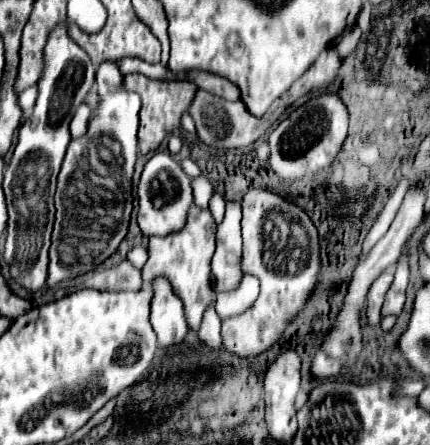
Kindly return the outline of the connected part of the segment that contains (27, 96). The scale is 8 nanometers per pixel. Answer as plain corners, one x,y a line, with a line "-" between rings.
37,85
25,89
25,91
19,95
19,105
21,105
25,117
31,113
31,109
33,109
33,105
35,105
35,99
37,99

